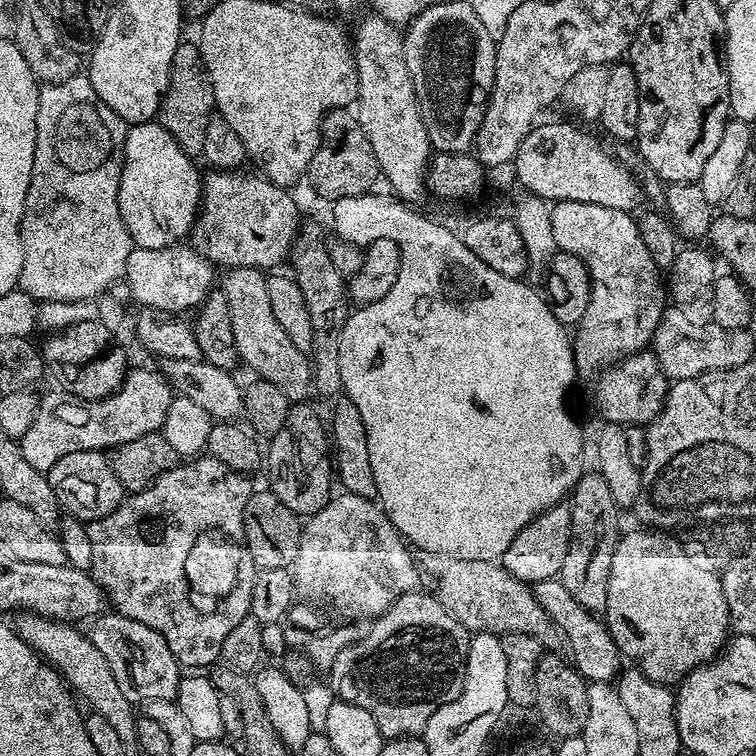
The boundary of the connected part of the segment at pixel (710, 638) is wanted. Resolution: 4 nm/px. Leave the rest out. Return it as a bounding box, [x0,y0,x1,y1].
[602,530,729,686]

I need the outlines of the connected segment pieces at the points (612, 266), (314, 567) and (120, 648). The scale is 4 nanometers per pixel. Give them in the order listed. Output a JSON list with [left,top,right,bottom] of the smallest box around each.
[[550,200,666,378],[290,491,421,622],[90,610,182,706]]

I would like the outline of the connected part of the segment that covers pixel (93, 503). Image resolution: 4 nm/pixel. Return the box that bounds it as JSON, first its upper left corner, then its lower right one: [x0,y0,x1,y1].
[46,451,126,520]

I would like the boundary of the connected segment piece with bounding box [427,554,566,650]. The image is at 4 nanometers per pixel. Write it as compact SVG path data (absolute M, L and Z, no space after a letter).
M429 555L428 572L436 582L434 595L451 616L468 629L469 633L517 632L530 634L539 642L541 649L560 650L565 647L560 627L542 610L535 591L504 569L495 560L459 560L453 556Z

